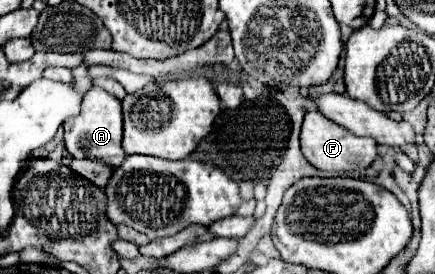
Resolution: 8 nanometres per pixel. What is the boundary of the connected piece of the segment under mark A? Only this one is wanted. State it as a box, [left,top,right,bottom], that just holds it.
[64,87,126,167]

